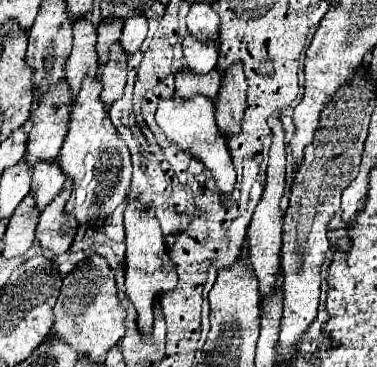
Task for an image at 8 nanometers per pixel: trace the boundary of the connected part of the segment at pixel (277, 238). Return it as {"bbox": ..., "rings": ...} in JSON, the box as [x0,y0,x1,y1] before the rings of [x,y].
{"bbox":[247,113,287,297],"rings":[[[273,113],[269,117],[269,127],[273,131],[273,143],[269,149],[265,189],[263,189],[259,205],[255,207],[249,229],[247,229],[247,243],[249,243],[249,255],[251,255],[249,261],[259,277],[259,293],[263,297],[273,291],[273,283],[277,283],[277,275],[279,275],[279,251],[281,251],[281,233],[283,233],[283,211],[279,209],[279,203],[285,193],[285,157],[287,157],[285,129],[281,123],[281,113]]]}

